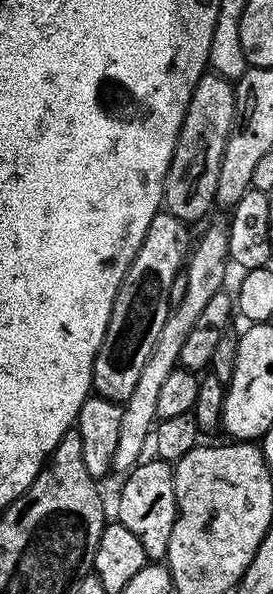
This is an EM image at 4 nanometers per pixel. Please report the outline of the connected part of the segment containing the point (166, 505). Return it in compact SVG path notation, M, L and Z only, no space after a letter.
M146 459L125 474L123 481L126 482L118 493L117 524L128 527L128 531L137 535L151 562L161 562L168 551L168 539L172 539L172 527L178 517L174 465L169 461Z

